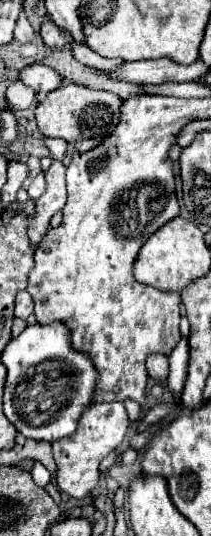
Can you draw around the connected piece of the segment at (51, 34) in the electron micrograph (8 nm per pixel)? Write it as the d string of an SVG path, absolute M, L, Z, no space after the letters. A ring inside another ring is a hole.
M49 19L41 25L41 37L47 47L55 47L55 49L63 49L65 45L71 43L71 37L67 37L67 33L63 33L59 27L55 27Z

